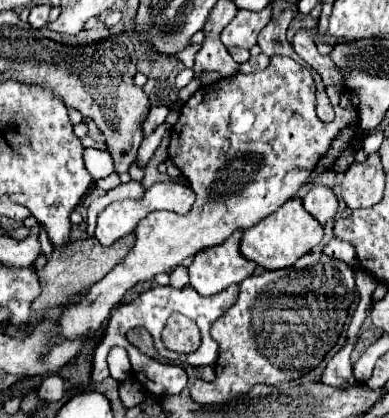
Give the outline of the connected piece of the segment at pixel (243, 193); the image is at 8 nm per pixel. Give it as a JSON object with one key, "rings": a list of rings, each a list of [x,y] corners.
{"rings":[[[272,56],[268,68],[254,74],[234,74],[230,78],[220,78],[208,86],[202,86],[182,108],[178,122],[170,132],[170,160],[180,168],[180,172],[188,178],[190,188],[196,194],[192,204],[192,212],[188,216],[180,216],[168,210],[156,210],[140,220],[134,230],[136,242],[126,254],[126,258],[100,282],[92,284],[88,298],[74,308],[68,308],[60,316],[62,334],[66,338],[78,338],[84,334],[92,334],[100,328],[104,320],[108,320],[110,312],[122,296],[138,282],[152,280],[156,274],[166,272],[182,260],[194,256],[196,252],[222,244],[236,228],[250,228],[258,224],[262,218],[280,208],[286,200],[298,194],[298,190],[308,182],[320,158],[328,152],[330,144],[336,140],[344,128],[354,126],[360,128],[360,118],[356,110],[336,110],[336,120],[322,122],[316,116],[316,98],[314,98],[314,78],[306,66],[288,58],[288,56]]]}

